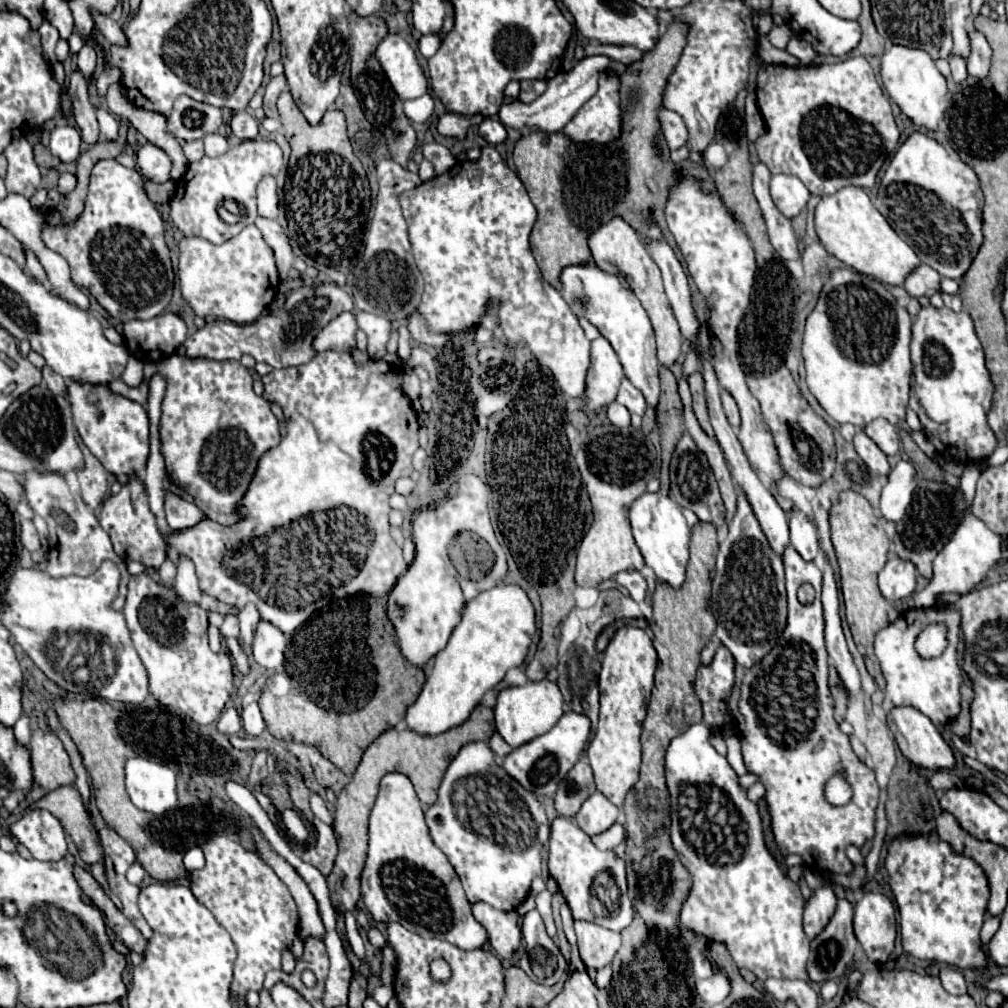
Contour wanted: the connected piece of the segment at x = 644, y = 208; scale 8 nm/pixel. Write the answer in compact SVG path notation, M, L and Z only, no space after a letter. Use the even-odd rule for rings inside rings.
M671 22L653 50L643 54L639 62L627 66L619 76L623 134L611 144L579 144L571 142L563 132L531 132L521 136L513 148L517 174L525 184L531 202L537 208L537 222L531 232L531 252L539 264L543 278L561 288L559 272L569 264L585 264L589 260L587 238L599 224L621 216L637 232L649 224L657 224L665 240L673 246L675 238L665 224L663 206L667 194L677 180L677 170L669 158L669 146L657 122L663 88L679 62L685 48L687 24ZM653 82L655 82L655 118L653 118Z

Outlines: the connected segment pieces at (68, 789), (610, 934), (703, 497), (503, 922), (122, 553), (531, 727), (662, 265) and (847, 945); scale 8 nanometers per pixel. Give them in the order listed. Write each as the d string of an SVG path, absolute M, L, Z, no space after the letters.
M61 786L59 790L53 790L51 794L31 804L31 808L49 810L63 824L65 832L79 846L79 856L85 864L103 862L103 850L99 844L99 836L91 824L91 818L75 786Z
M575 922L577 946L581 960L587 968L603 968L611 964L615 952L621 946L621 934L597 926L593 922Z
M687 430L681 436L681 440L677 442L677 448L675 448L675 454L671 458L669 468L671 468L671 498L679 506L693 510L699 516L699 520L713 522L717 528L723 526L725 524L725 506L723 506L723 500L719 496L715 476L707 464L705 454L695 446L695 440L687 434Z
M475 902L473 916L487 930L489 942L493 950L501 956L501 960L511 960L521 944L517 912L501 912L485 902Z
M137 474L129 476L129 482L121 486L121 492L113 494L111 498L107 498L103 502L99 522L101 522L103 530L109 534L113 550L115 550L115 554L119 554L119 558L141 562L147 570L159 570L159 566L165 562L167 544L163 540L161 530L157 528L157 518L149 508L147 486L141 476L137 476Z
M549 680L527 682L525 686L513 686L499 692L495 706L495 728L511 748L517 748L551 730L561 716L563 716L563 698L557 684Z
M663 238L649 240L647 250L649 250L651 258L655 260L655 264L659 266L659 270L663 274L665 294L667 294L671 306L673 306L673 312L675 312L675 318L679 322L681 334L689 342L693 342L697 338L699 322L697 322L693 306L691 306L691 292L689 292L689 286L687 286L687 276L683 272L683 266L677 260L671 246Z
M839 898L837 910L825 930L811 942L811 956L807 972L813 982L833 980L843 976L853 960L857 938L853 934L853 906L849 900Z

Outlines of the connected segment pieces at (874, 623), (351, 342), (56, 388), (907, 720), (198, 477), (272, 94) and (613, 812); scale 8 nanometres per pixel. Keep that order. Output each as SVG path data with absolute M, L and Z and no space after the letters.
M843 490L839 494L839 502L831 506L829 524L831 524L831 542L833 542L833 548L839 560L839 570L841 570L841 592L845 598L847 624L851 628L851 634L859 652L865 658L869 674L875 678L877 686L883 690L885 678L873 654L873 638L883 626L889 624L889 602L879 592L877 572L887 562L887 550L891 542L879 518L875 516L871 504L861 494L855 494L853 490Z
M343 312L315 336L315 342L311 346L315 352L327 350L351 352L355 348L355 332L357 332L355 316L351 312Z
M43 366L43 380L45 380L45 384L49 386L49 390L51 390L53 394L61 394L61 396L67 394L65 380L63 380L59 374L55 374L49 366Z
M897 706L887 714L887 726L895 736L895 742L899 746L899 750L903 752L903 756L913 762L919 768L927 768L927 770L949 770L955 766L955 758L953 752L949 748L949 744L943 740L941 732L933 726L933 722L921 714L919 710L915 710L913 706Z
M171 354L165 360L145 364L145 376L153 374L159 374L167 380L161 414L161 452L165 456L171 482L191 494L207 518L219 524L237 522L237 502L255 474L257 460L265 450L279 444L279 424L271 412L271 404L253 392L253 378L249 370L237 360L191 360L179 354Z
M275 76L269 80L269 84L265 86L265 100L263 100L263 110L265 110L265 116L267 118L277 118L277 108L275 108L275 102L279 98L279 94L287 90L287 82L285 82L285 76Z
M593 792L575 816L575 822L587 836L597 836L611 828L619 818L619 808L613 806L601 792Z

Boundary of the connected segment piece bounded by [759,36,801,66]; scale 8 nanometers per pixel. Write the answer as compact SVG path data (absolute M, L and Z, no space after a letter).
M759 38L759 58L765 64L787 64L787 66L797 66L801 64L797 58L793 58L791 54L787 54L787 50L779 50L775 46L769 44L767 38Z

